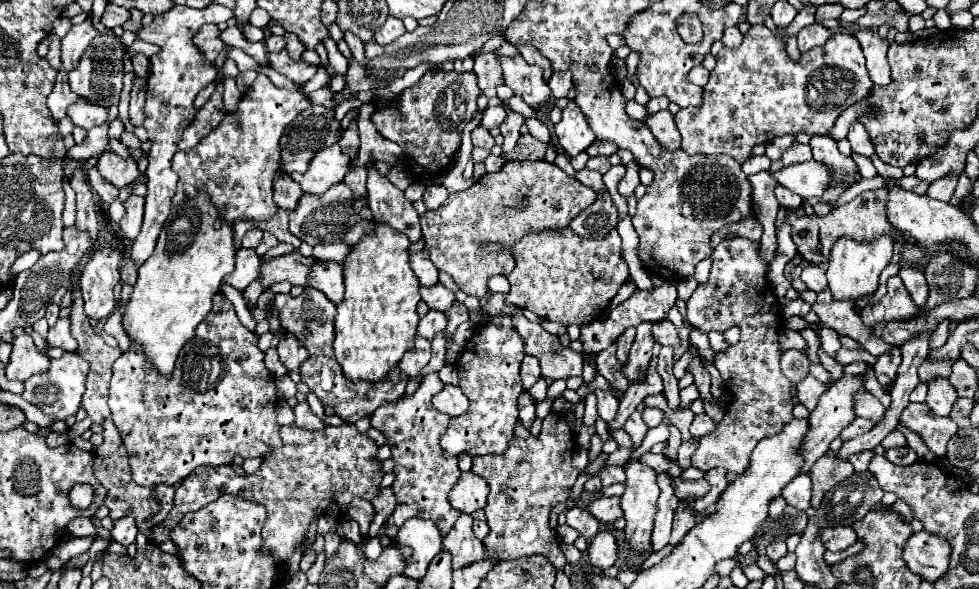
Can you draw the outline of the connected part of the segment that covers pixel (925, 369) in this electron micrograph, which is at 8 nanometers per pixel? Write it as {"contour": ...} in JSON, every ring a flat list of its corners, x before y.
{"contour":[[923,362,921,364,921,368,919,368,919,378,921,378,921,382,929,382,929,380,933,380,933,378,937,378,937,376,943,376,943,378,947,378,949,374,951,374,951,364,953,362]]}

